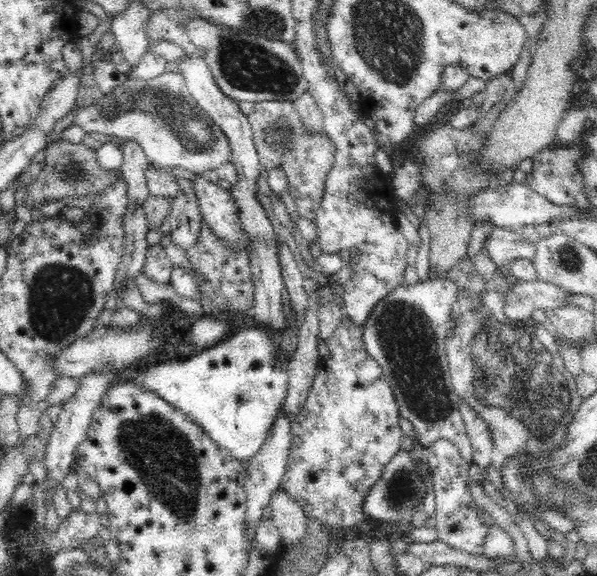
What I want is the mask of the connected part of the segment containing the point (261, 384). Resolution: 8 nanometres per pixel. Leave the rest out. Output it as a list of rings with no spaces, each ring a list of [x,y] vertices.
[[[245,328],[227,340],[193,351],[183,360],[145,366],[135,372],[128,382],[137,384],[161,397],[171,406],[183,411],[207,433],[215,444],[227,450],[237,460],[253,458],[261,449],[272,424],[277,420],[288,394],[288,362],[279,356],[279,346],[273,342],[266,328]]]

